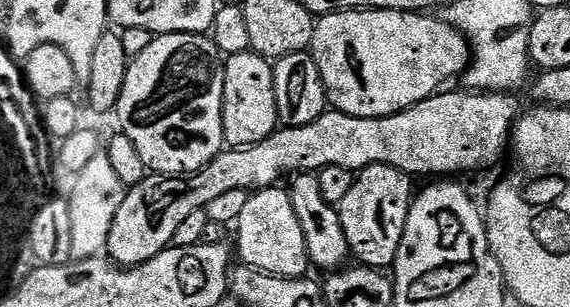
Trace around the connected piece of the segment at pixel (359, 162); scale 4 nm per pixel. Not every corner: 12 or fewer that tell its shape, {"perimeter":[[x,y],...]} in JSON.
{"perimeter":[[497,91],[373,119],[327,110],[127,190],[105,254],[135,267],[188,216],[281,175],[392,165],[462,177],[507,154]]}

